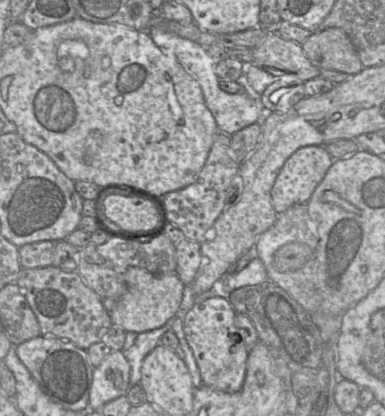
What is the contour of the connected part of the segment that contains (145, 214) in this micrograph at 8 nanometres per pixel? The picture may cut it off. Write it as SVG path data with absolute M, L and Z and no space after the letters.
M110 195L101 204L103 216L119 229L140 232L153 228L158 222L154 205L143 198Z

